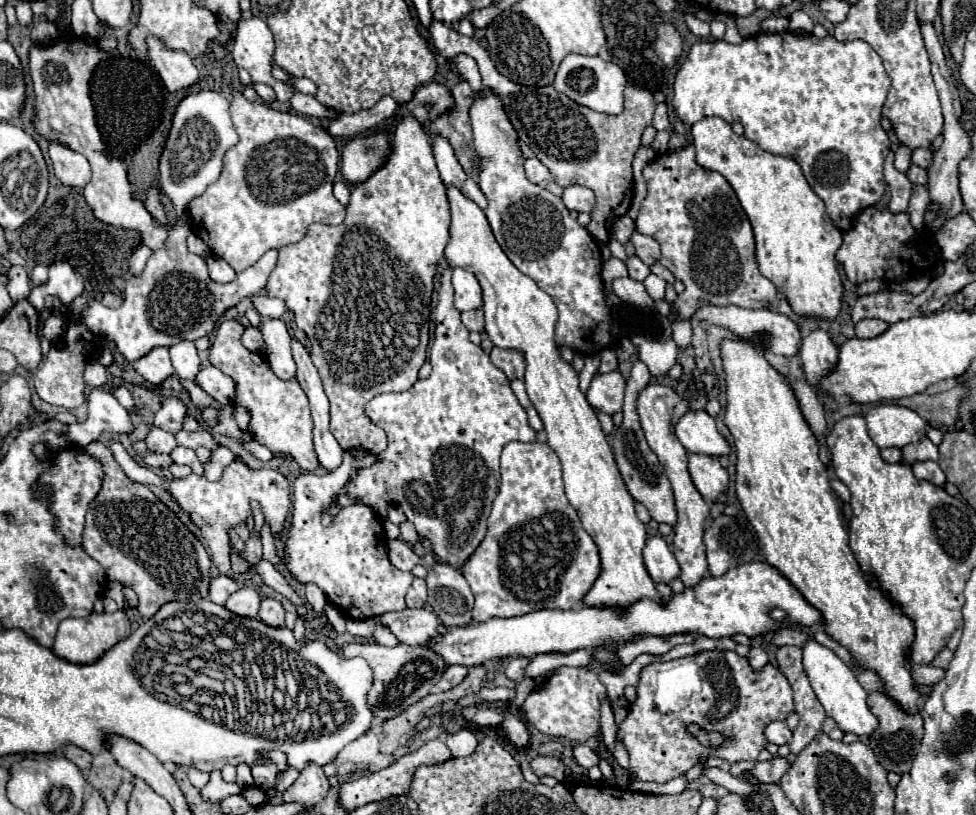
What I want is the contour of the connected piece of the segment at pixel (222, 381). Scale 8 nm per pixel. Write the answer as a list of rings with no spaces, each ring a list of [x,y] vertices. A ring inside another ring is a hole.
[[[207,366],[203,368],[195,382],[215,400],[219,400],[221,404],[231,404],[235,398],[235,384],[229,376],[225,376],[221,370],[217,370],[215,366]]]

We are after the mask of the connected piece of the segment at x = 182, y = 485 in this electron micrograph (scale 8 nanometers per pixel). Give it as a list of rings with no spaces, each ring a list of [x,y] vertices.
[[[111,440],[107,446],[109,446],[113,458],[117,460],[117,464],[123,468],[123,472],[131,480],[141,482],[141,484],[155,484],[155,486],[167,488],[175,496],[175,500],[181,504],[181,508],[191,514],[193,522],[201,528],[203,538],[209,544],[211,560],[213,560],[213,564],[215,564],[220,574],[227,574],[231,569],[231,542],[229,542],[227,530],[231,526],[247,520],[247,516],[251,514],[249,500],[261,502],[265,520],[271,524],[273,534],[277,534],[283,528],[283,522],[287,518],[287,510],[289,510],[291,500],[289,500],[289,482],[285,480],[285,476],[281,472],[275,472],[275,470],[251,470],[243,460],[237,458],[235,462],[231,462],[225,468],[223,478],[219,482],[209,482],[209,480],[205,480],[201,476],[195,476],[195,474],[191,474],[191,476],[187,476],[183,480],[161,480],[155,474],[155,470],[151,470],[147,466],[141,466],[129,452],[125,452],[123,444],[119,440]]]

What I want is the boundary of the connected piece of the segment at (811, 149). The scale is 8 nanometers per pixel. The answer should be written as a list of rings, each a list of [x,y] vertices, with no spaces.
[[[755,34],[741,44],[697,42],[673,84],[673,108],[683,124],[695,124],[703,116],[719,116],[727,122],[741,120],[745,136],[763,150],[795,158],[819,198],[823,198],[829,218],[839,230],[849,230],[853,216],[881,200],[885,192],[883,164],[890,152],[889,136],[881,128],[881,106],[891,80],[879,54],[863,40],[837,42],[833,36],[817,40],[813,34]]]

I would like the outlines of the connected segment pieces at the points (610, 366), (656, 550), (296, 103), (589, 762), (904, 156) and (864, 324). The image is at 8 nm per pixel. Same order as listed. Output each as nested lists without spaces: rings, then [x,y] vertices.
[[[613,346],[601,350],[601,366],[599,366],[599,372],[609,372],[609,370],[615,370],[617,368],[617,356],[615,356],[615,350]]]
[[[649,536],[643,548],[643,562],[653,582],[669,584],[679,576],[679,564],[661,536]]]
[[[293,94],[293,98],[289,100],[293,110],[299,112],[299,114],[305,114],[305,116],[315,116],[315,118],[321,118],[321,116],[329,116],[329,118],[339,118],[337,112],[325,108],[323,104],[319,104],[313,96],[305,96],[305,94]]]
[[[575,744],[573,746],[573,758],[583,768],[591,768],[591,766],[599,764],[599,754],[587,744]]]
[[[899,148],[897,152],[895,152],[895,168],[899,170],[899,172],[907,172],[907,168],[909,168],[909,162],[911,162],[911,156],[909,156],[909,150],[907,148]]]
[[[875,318],[873,320],[861,320],[855,324],[855,334],[857,334],[857,338],[875,338],[881,332],[885,332],[887,328],[889,328],[889,324],[883,320],[875,320]]]

